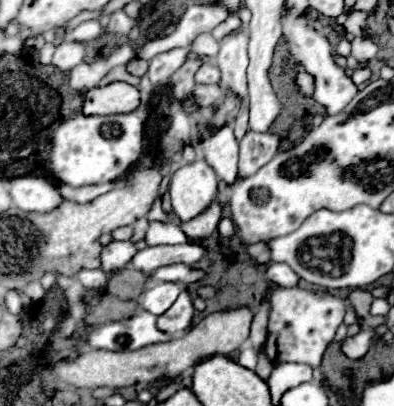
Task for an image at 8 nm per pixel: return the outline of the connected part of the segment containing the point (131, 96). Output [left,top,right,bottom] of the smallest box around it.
[82,82,139,116]

